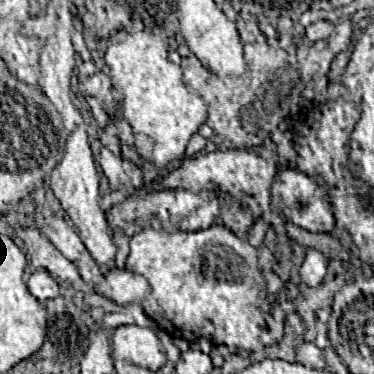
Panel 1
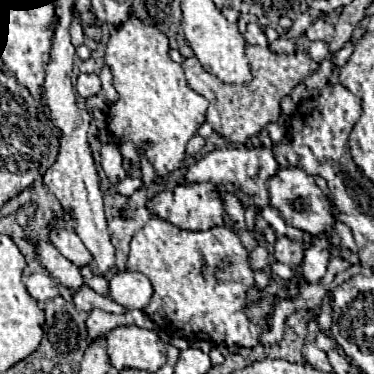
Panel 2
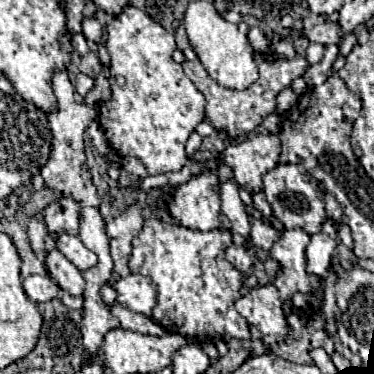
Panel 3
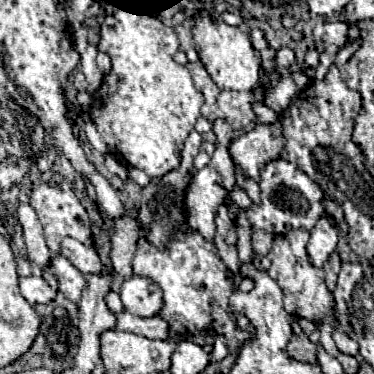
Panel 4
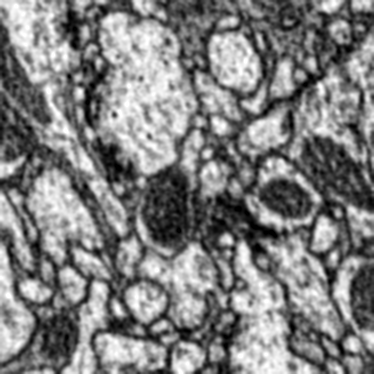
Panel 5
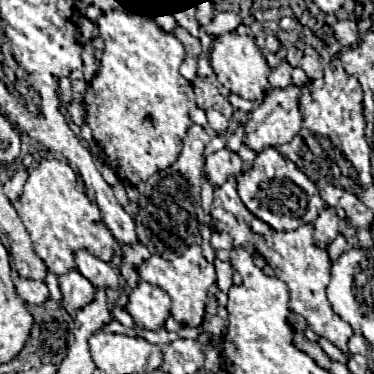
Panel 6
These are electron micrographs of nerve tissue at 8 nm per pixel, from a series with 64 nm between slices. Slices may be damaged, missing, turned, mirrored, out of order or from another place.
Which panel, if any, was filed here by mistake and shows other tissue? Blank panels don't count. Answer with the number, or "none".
none

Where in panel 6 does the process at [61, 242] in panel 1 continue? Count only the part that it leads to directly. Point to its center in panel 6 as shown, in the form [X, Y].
[100, 274]

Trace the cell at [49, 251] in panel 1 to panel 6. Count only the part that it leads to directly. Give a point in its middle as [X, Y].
[77, 291]

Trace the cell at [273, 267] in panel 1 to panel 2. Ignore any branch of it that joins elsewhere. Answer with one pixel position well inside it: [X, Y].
[258, 258]

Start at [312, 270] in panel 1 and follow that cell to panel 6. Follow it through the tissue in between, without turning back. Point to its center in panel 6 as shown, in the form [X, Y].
[327, 227]

